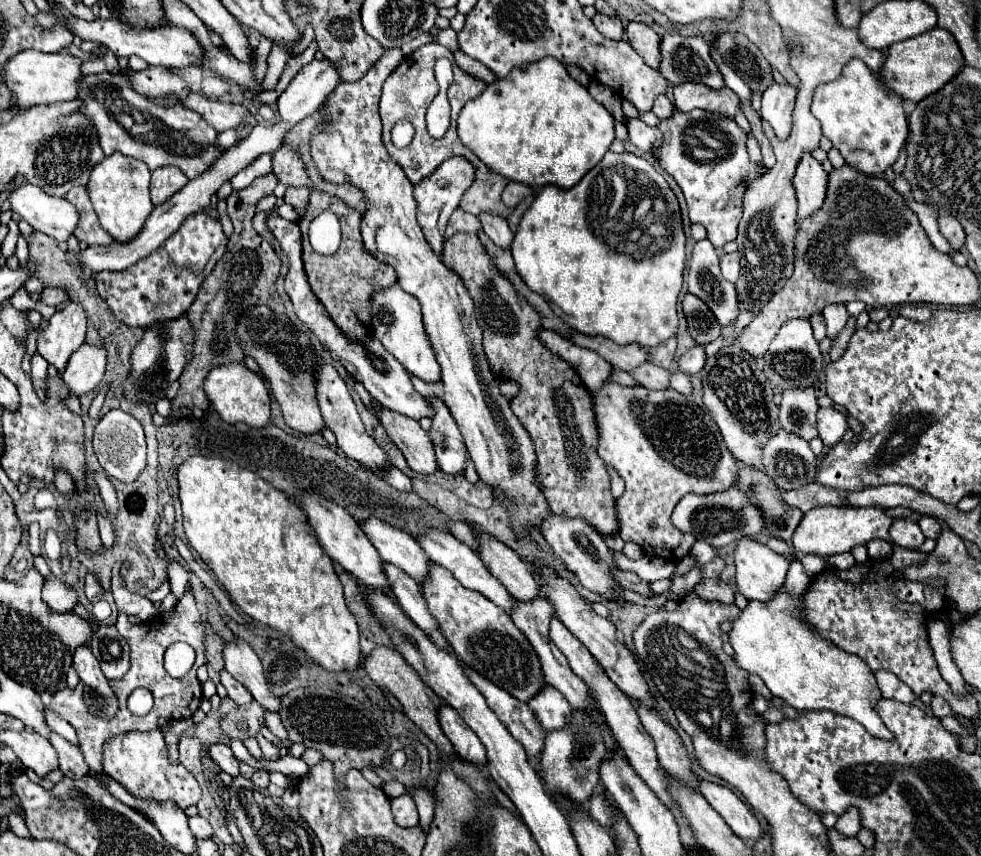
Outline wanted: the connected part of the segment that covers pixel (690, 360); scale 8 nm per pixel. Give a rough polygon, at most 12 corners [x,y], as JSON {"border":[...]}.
{"border":[[704,345],[688,349],[680,371],[696,375],[706,363]]}

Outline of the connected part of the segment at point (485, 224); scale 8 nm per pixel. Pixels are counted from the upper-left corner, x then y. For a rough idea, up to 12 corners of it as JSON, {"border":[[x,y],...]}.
{"border":[[482,213],[482,231],[502,249],[514,233],[500,215]]}

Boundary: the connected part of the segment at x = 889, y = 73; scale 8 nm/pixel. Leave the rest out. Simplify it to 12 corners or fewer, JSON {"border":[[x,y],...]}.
{"border":[[950,31],[894,43],[882,83],[918,103],[964,67]]}

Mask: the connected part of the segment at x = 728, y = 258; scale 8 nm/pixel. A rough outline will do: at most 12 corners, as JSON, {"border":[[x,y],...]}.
{"border":[[726,253],[720,259],[722,275],[736,281],[740,275],[740,253]]}

